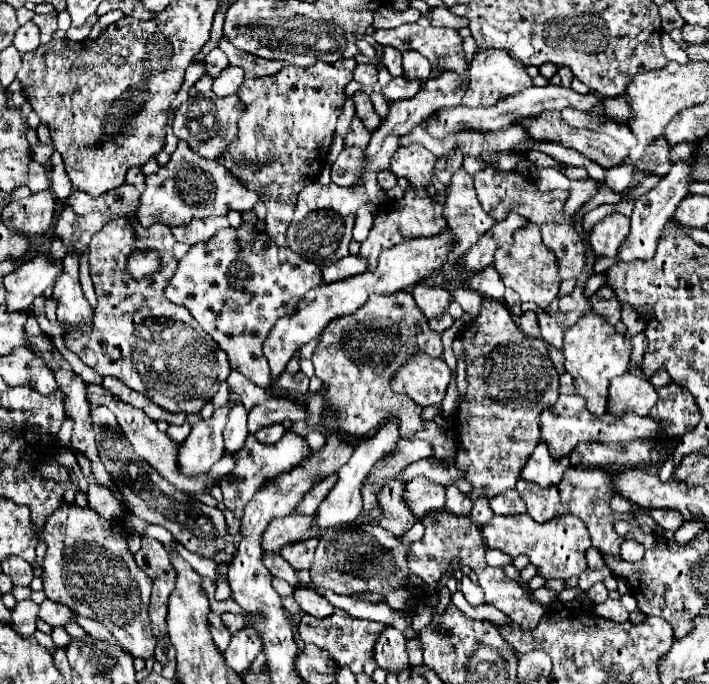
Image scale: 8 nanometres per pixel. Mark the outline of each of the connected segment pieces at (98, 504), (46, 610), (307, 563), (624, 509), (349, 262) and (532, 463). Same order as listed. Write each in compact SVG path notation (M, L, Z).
M72 451L80 469L82 469L82 475L84 479L88 481L88 491L86 491L86 497L88 497L88 505L98 513L102 515L104 519L108 521L116 521L116 519L122 519L124 517L124 507L120 505L120 501L116 499L116 493L108 487L108 485L100 485L92 473L92 467L90 467L90 461L86 461L84 455L80 455L80 451Z
M44 599L38 607L40 607L38 617L44 619L46 623L50 623L52 627L66 625L66 623L74 621L74 615L72 615L72 611L70 611L66 605L60 605L60 603L54 603L54 601Z
M306 539L306 541L298 541L298 543L292 543L292 545L286 545L280 555L296 569L310 569L312 567L312 561L314 561L314 551L316 551L316 545L318 545L318 539Z
M614 495L612 497L612 509L616 511L616 513L630 513L632 511L632 503L626 499L626 497L622 497L622 495Z
M346 255L340 261L322 267L322 277L324 277L326 283L332 283L332 281L338 281L338 279L344 279L344 277L352 277L352 275L364 273L366 269L368 269L368 261L364 257Z
M540 441L530 455L528 463L522 469L522 477L528 481L536 481L540 487L556 485L562 479L564 469L570 465L568 457L562 457L560 461L552 461L552 455L548 453L548 445Z

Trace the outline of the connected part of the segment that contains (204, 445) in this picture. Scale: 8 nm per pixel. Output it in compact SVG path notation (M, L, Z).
M230 395L228 405L216 409L210 421L200 421L192 425L190 435L178 449L178 469L186 477L200 477L200 473L208 473L210 467L222 457L224 443L222 433L226 425L226 417L230 407L240 401L236 395Z

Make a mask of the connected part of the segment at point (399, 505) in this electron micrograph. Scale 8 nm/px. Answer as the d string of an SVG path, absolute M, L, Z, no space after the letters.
M394 481L378 493L378 501L382 507L382 517L378 519L378 525L398 537L402 537L418 521L416 515L408 509L408 505L404 505L402 491L404 481Z

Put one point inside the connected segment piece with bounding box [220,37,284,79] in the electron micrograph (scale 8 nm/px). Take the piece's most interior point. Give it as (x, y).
(253, 67)

